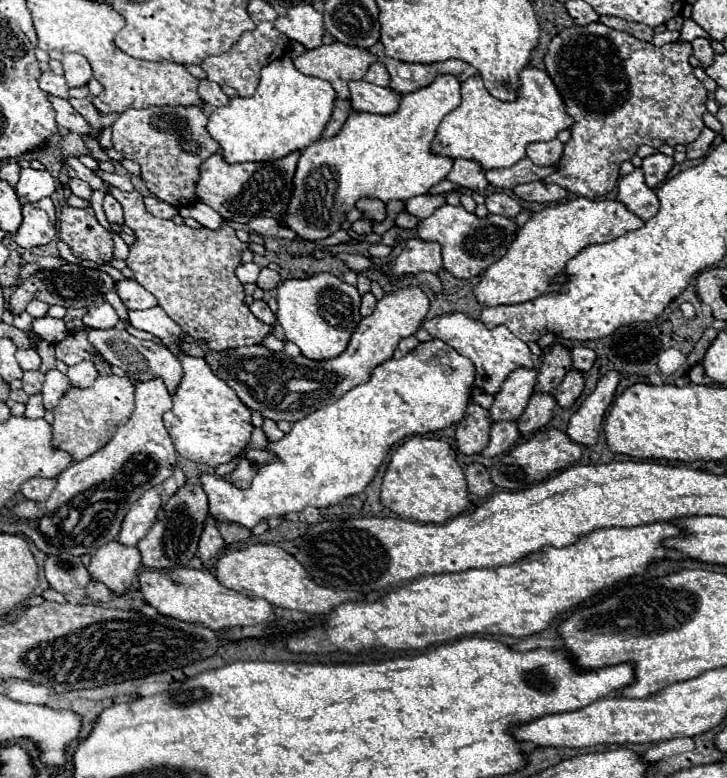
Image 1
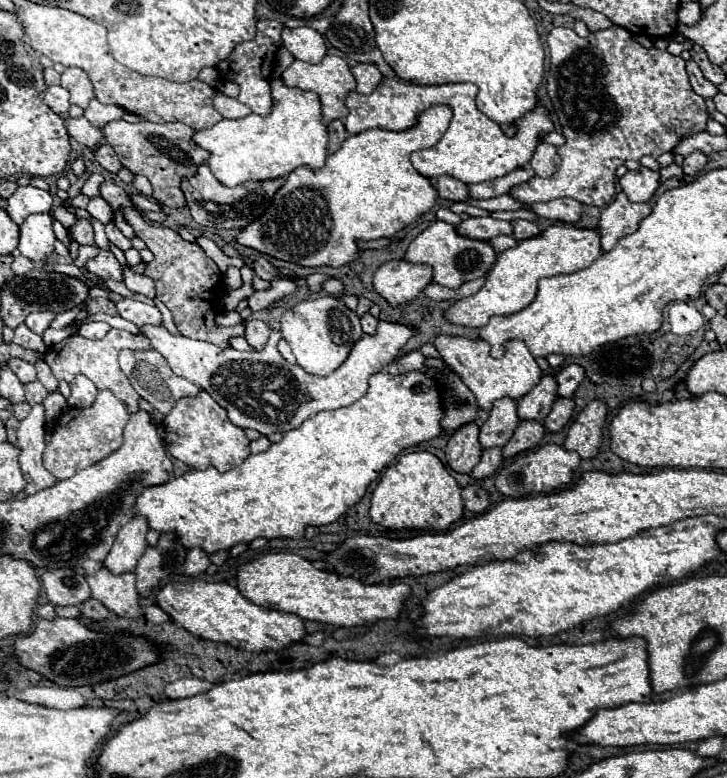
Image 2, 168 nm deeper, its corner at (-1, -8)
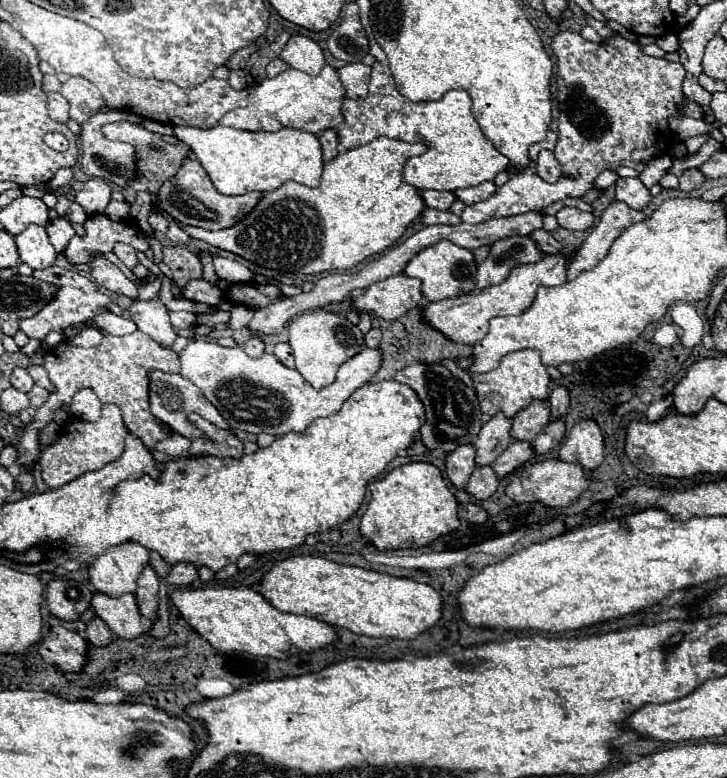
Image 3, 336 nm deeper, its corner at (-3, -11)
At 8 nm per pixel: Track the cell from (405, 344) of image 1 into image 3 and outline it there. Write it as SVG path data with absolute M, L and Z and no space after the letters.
M413 362L411 366L399 370L395 380L413 388L425 406L427 420L419 432L421 442L427 450L443 450L445 454L451 454L455 448L475 442L475 436L481 430L479 400L475 392L467 388L457 376L453 376L445 366Z

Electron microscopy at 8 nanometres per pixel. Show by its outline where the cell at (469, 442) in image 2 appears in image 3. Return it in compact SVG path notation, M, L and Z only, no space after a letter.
M471 444L459 446L455 452L447 456L445 468L451 484L457 488L465 488L471 472L475 470L475 448Z

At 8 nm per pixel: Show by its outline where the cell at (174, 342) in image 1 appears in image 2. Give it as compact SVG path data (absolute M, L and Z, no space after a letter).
M379 321L375 335L363 335L351 349L349 357L341 367L337 367L327 377L317 377L303 371L299 365L287 363L275 343L281 339L281 331L271 331L271 341L265 345L263 351L237 351L237 349L221 349L217 345L187 339L183 335L173 335L165 329L163 323L159 325L143 325L139 327L141 335L147 337L167 363L171 365L173 373L199 385L205 389L221 407L227 409L229 421L243 429L257 429L263 435L271 433L287 433L297 429L305 419L311 419L319 411L325 409L339 409L345 405L355 403L359 397L367 393L367 381L373 373L381 371L389 365L405 343L417 333L411 325Z

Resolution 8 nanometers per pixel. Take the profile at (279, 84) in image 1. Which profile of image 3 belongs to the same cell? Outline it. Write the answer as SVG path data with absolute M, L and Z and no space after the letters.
M175 126L173 136L191 148L213 186L227 196L239 196L253 190L271 192L287 180L315 188L323 172L323 156L317 136L293 128L281 128L279 132L247 132L225 126L207 130L195 126Z

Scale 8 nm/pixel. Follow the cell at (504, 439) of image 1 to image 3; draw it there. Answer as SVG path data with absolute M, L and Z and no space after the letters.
M483 466L483 468L475 468L475 472L469 478L469 484L465 486L465 492L475 496L477 500L487 500L489 496L495 494L499 486L499 480L493 472L491 466Z

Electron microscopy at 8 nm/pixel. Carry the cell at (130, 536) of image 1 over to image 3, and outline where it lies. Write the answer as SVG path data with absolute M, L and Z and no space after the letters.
M135 542L119 544L93 560L93 564L89 566L89 580L99 594L107 594L113 598L127 592L135 594L137 578L147 564L147 548Z

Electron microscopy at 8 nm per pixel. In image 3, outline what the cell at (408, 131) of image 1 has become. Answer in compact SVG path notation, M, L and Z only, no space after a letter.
M377 138L327 162L317 188L287 182L273 192L265 192L259 204L231 228L209 232L183 226L183 230L191 238L233 252L279 274L321 275L334 270L346 271L393 246L405 228L425 210L419 192L401 182L407 158L419 156L425 150L425 144Z

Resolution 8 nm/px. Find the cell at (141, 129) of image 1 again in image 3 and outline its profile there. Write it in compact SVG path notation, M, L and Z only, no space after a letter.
M115 122L115 124L105 124L101 130L103 130L103 136L109 140L129 142L135 146L137 160L139 160L139 168L137 168L139 180L151 190L151 194L155 194L161 188L161 184L179 170L179 164L187 154L187 146L181 140L177 140L175 136L159 136L159 134L145 130L143 126L137 126L137 124Z

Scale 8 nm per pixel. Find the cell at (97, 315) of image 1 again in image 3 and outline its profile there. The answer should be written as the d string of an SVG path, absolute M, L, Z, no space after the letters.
M83 328L73 338L67 338L67 342L73 346L79 346L79 348L91 348L91 346L99 346L101 338L103 338L103 334L97 328Z

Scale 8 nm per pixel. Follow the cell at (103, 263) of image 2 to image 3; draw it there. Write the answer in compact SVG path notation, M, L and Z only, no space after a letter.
M93 260L91 262L91 276L95 282L111 292L125 294L125 296L137 296L137 286L131 282L115 264L109 260Z

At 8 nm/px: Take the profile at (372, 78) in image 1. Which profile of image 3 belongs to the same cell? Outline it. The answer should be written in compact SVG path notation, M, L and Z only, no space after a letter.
M345 64L337 70L339 80L345 86L347 98L365 98L367 96L367 84L371 76L371 66L365 64Z

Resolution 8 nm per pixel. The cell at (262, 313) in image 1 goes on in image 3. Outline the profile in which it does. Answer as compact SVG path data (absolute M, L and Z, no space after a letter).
M251 336L251 338L245 342L243 350L245 350L247 356L251 356L251 358L259 358L259 356L265 352L265 344L263 344L257 336Z

